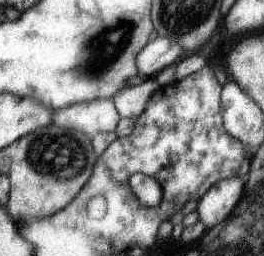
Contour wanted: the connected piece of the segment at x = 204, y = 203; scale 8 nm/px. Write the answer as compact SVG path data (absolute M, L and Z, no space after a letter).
M244 177L225 178L198 201L197 213L207 227L215 228L227 219L244 195Z

